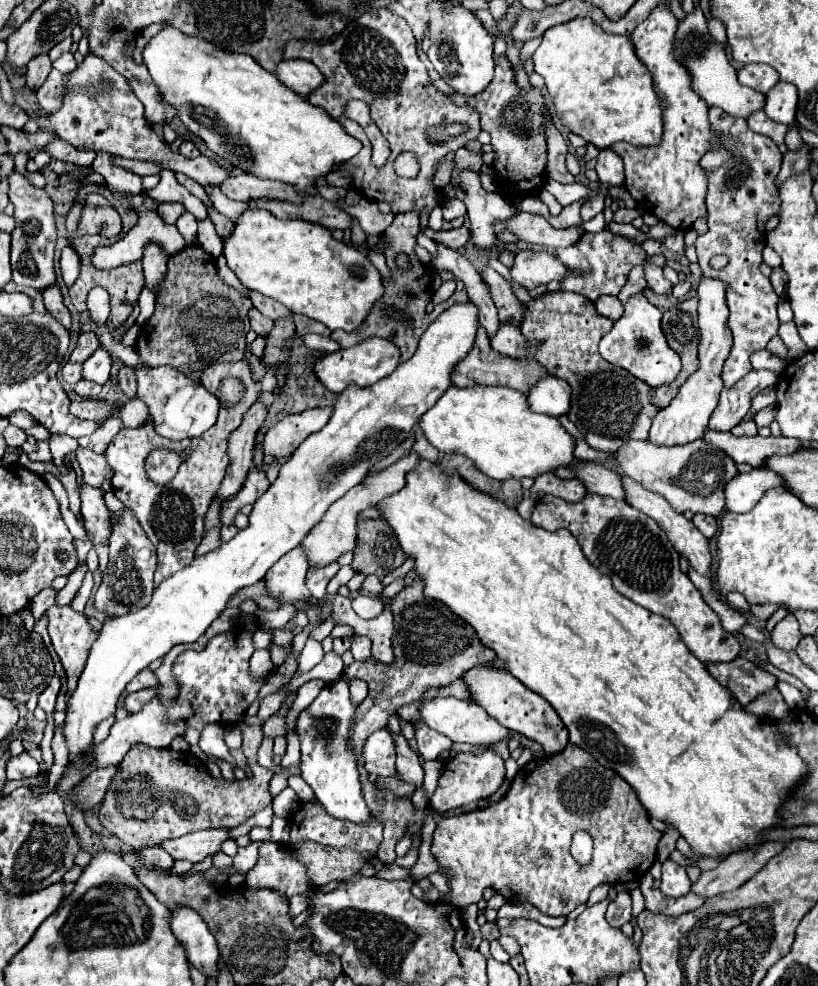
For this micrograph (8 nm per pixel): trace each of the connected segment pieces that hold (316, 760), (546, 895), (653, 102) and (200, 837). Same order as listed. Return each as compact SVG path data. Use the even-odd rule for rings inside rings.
M346 681L328 683L320 695L312 701L308 709L304 709L298 717L296 733L300 737L300 771L302 779L312 787L318 801L326 807L326 811L338 819L362 823L370 819L368 805L364 805L362 789L360 789L360 773L356 755L352 755L352 717L356 705L350 701L350 691Z
M568 743L560 753L556 755L550 755L550 757L544 757L544 759L536 759L536 761L530 761L526 767L522 767L518 771L518 775L514 777L512 781L512 787L510 791L496 803L484 807L484 809L476 809L476 811L470 811L470 813L462 813L462 815L456 815L456 817L448 817L448 819L440 819L436 831L434 831L434 837L432 837L432 855L436 857L438 865L442 869L446 869L446 879L448 879L448 887L450 887L450 895L448 895L448 901L454 905L454 907L466 907L466 905L472 905L472 903L478 903L482 899L482 891L486 887L492 887L494 891L498 891L506 901L510 903L532 903L534 907L538 907L542 913L546 915L552 915L552 917L560 917L560 915L568 915L570 911L574 911L580 903L586 903L588 901L588 895L594 887L602 885L602 883L610 883L610 885L616 885L616 883L630 883L630 881L638 881L650 867L652 863L656 861L656 845L660 841L662 833L656 831L650 821L648 821L648 813L644 809L644 805L640 805L638 797L632 793L630 785L620 777L616 775L612 769L600 765L598 761L594 761L584 749L580 749L578 745L572 745ZM576 831L588 831L594 839L594 855L592 855L592 861L588 865L580 865L572 855L570 855L570 843L572 843L572 835Z
M576 17L548 29L536 49L534 69L546 81L556 113L566 129L606 149L616 141L656 145L662 137L662 109L650 71L638 61L624 35L604 33L590 17Z
M208 829L188 833L178 839L162 841L160 847L172 855L172 859L188 859L190 863L200 863L204 857L220 851L220 843L228 837L228 829Z

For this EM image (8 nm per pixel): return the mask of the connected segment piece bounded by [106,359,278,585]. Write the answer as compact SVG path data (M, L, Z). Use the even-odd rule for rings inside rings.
M244 359L238 363L210 365L208 369L202 371L200 381L206 389L210 389L210 393L216 395L220 381L224 377L242 379L246 385L246 393L244 393L242 401L238 405L234 405L232 409L220 409L216 425L210 427L204 435L200 435L196 439L168 441L168 439L156 435L152 419L150 419L148 425L144 425L140 429L120 429L120 433L110 441L110 445L106 449L106 459L108 459L110 467L114 469L114 477L112 477L114 495L136 513L142 529L146 531L148 539L156 547L158 569L154 573L154 585L158 585L160 581L164 581L172 573L188 567L194 561L194 551L204 537L204 515L206 515L214 495L218 493L220 483L224 479L224 473L226 473L226 467L228 467L228 455L226 455L228 435L240 425L244 411L256 401L258 393L274 391L276 381L278 381L276 369L274 371L266 369L266 375L260 381L256 381L252 377L250 363ZM156 447L170 447L174 451L186 453L186 459L180 465L178 475L168 485L154 485L146 477L146 471L144 471L144 461L146 461L148 453L152 453L152 449L156 449Z

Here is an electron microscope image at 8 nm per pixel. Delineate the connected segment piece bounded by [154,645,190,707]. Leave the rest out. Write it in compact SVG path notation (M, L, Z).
M176 645L176 647L172 647L172 651L168 651L168 653L164 655L162 665L154 671L156 677L160 679L160 689L158 689L158 693L160 693L160 703L162 703L164 707L174 705L174 703L176 703L176 697L178 697L178 693L180 693L180 685L178 685L174 673L172 673L172 665L174 665L174 659L176 659L180 653L184 653L186 649L190 649L190 645Z

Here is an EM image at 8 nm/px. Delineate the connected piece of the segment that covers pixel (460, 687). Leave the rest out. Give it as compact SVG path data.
M462 679L454 681L452 685L448 685L448 687L444 687L444 689L430 689L430 691L426 691L426 693L424 693L424 697L422 697L422 699L448 697L448 695L452 695L452 697L456 697L456 699L466 699L466 701L470 701L470 695L468 695L468 691L466 691L466 687L464 687Z

